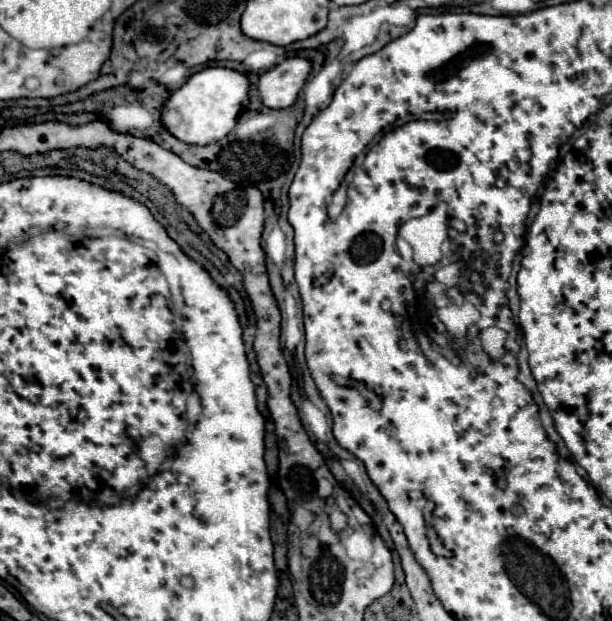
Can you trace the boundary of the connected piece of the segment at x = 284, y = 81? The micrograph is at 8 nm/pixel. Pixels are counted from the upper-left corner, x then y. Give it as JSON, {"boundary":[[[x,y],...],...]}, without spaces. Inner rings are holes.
{"boundary":[[[287,58],[259,78],[259,96],[267,108],[289,108],[311,74],[307,58]]]}

